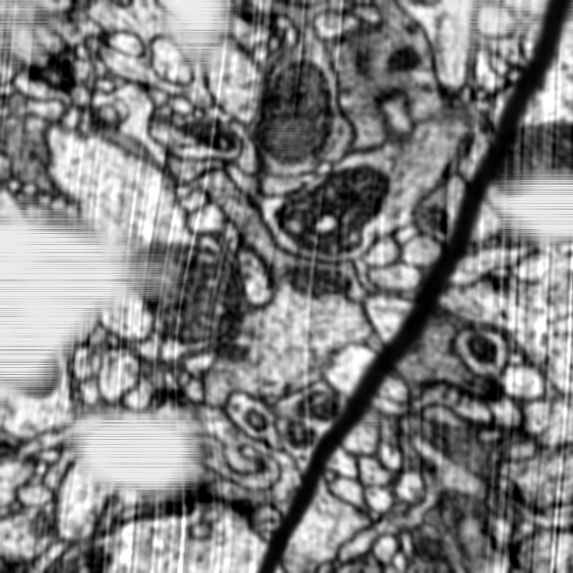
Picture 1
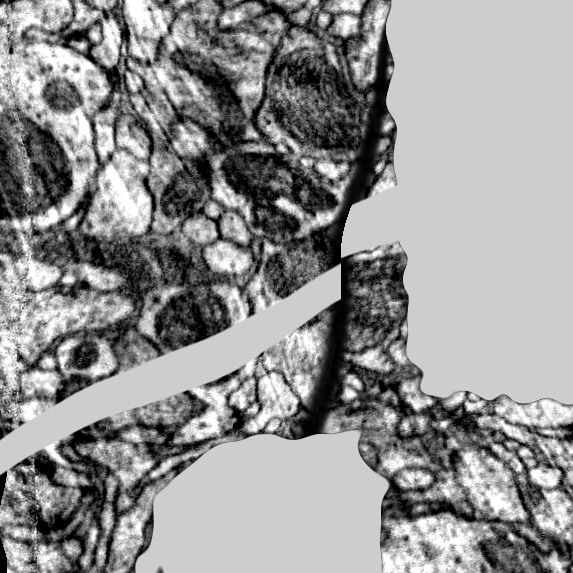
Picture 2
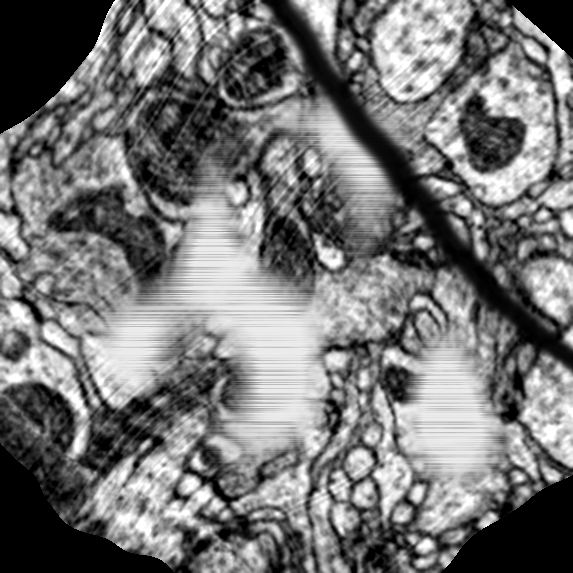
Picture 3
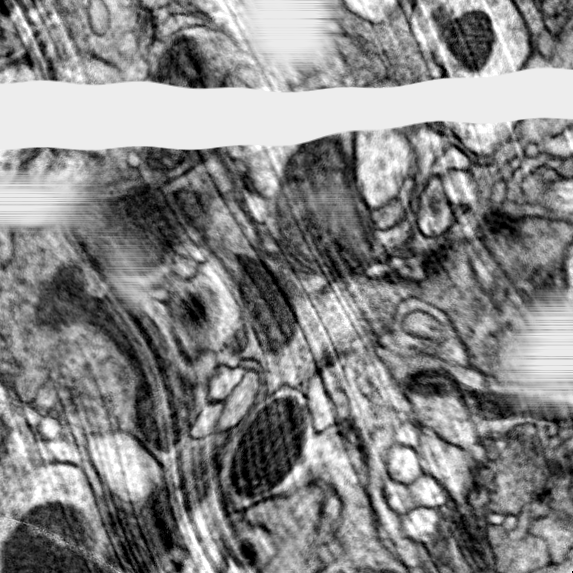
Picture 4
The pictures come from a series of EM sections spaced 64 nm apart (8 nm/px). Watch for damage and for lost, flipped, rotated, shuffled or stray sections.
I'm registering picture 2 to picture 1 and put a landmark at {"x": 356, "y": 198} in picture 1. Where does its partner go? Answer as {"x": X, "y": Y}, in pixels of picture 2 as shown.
{"x": 251, "y": 175}

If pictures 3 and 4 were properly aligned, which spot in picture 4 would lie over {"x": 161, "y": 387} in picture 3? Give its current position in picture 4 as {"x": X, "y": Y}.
{"x": 169, "y": 483}

